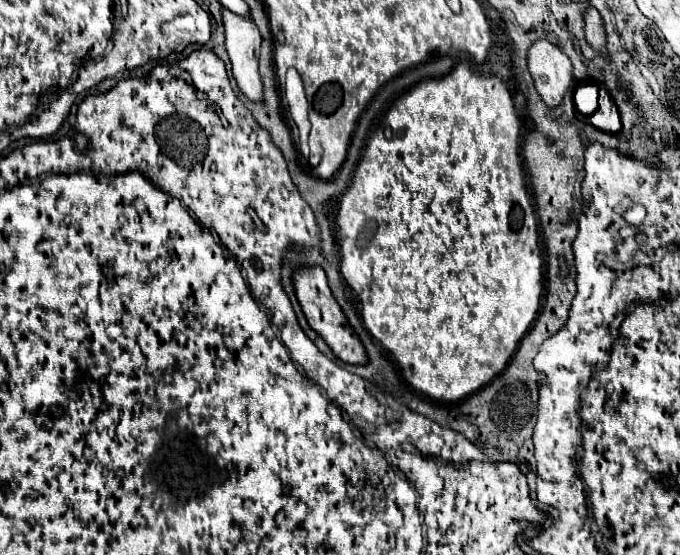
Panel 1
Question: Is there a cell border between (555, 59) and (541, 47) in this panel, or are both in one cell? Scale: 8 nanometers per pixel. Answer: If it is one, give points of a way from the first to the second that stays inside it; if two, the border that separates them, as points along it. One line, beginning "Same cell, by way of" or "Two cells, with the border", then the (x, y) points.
Same cell, by way of (546, 56)

